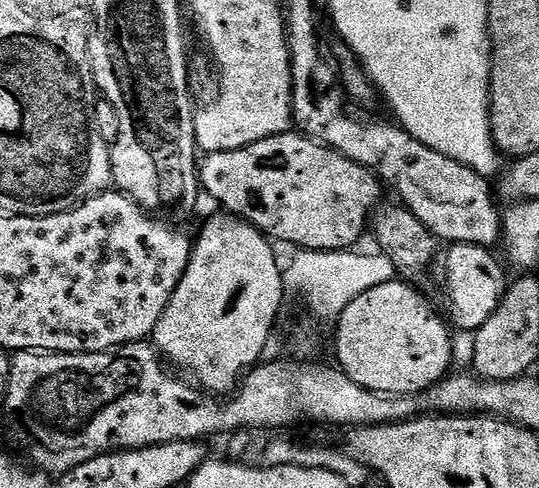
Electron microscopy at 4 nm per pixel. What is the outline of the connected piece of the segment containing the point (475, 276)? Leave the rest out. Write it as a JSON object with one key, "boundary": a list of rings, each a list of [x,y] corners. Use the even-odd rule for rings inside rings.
{"boundary":[[[455,243],[447,251],[450,251],[446,255],[446,295],[450,298],[451,319],[449,322],[467,333],[479,331],[484,321],[488,321],[488,317],[496,313],[502,296],[506,293],[508,278],[502,272],[493,250],[471,243]]]}

